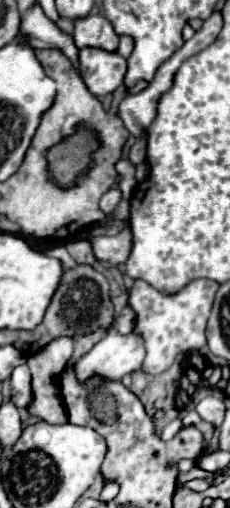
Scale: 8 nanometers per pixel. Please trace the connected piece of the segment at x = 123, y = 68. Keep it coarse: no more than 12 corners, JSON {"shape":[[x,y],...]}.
{"shape":[[99,48],[79,50],[79,76],[93,96],[123,84],[127,60]]}

